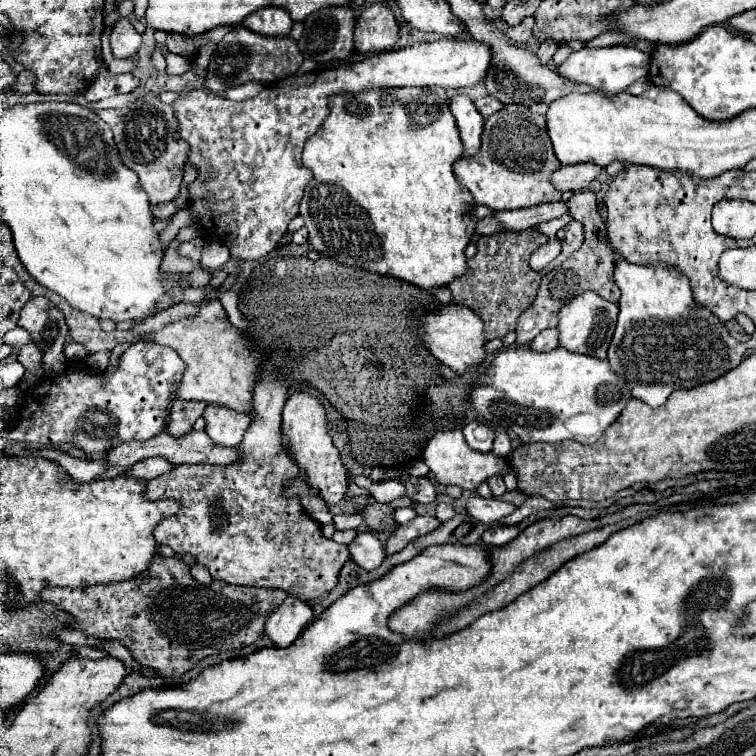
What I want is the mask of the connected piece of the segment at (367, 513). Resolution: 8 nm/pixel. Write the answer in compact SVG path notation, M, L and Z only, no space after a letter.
M368 504L364 508L356 510L358 514L362 514L364 524L372 530L372 532L392 532L396 528L394 516L392 516L392 506L390 504Z

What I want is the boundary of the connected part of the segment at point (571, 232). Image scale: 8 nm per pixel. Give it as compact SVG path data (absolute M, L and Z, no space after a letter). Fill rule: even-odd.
M570 220L562 230L558 230L558 238L560 238L560 242L562 242L562 252L560 252L560 256L558 256L544 272L550 272L550 268L560 266L562 260L570 258L570 256L580 248L580 244L582 244L582 240L584 240L582 224L576 222L576 220Z

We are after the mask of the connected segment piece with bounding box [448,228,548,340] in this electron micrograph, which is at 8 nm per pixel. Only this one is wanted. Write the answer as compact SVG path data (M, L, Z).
M538 230L524 232L502 232L494 236L482 236L478 240L478 252L468 260L468 272L454 280L448 288L454 294L456 304L472 308L486 324L484 334L488 340L502 338L516 328L518 316L532 306L538 294L538 286L544 272L534 272L528 266L530 254L546 244L548 238Z

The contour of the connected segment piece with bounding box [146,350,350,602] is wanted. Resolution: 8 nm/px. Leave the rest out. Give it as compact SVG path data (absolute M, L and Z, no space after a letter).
M272 350L266 358L266 366L260 374L260 380L254 388L254 408L256 416L242 440L242 444L256 444L256 454L248 454L242 462L230 466L212 466L212 464L184 464L176 466L172 472L158 476L148 482L146 496L150 500L158 498L180 498L182 508L176 516L166 518L158 524L154 536L158 544L166 544L178 554L192 554L196 562L210 568L212 578L224 580L238 586L256 586L256 588L278 588L304 602L316 600L328 594L340 576L340 568L350 560L346 544L336 544L332 538L326 538L320 530L320 524L312 520L306 510L300 506L300 496L286 498L284 484L292 478L300 478L296 462L284 452L280 440L282 408L288 398L288 380L280 376L282 360L286 350Z

